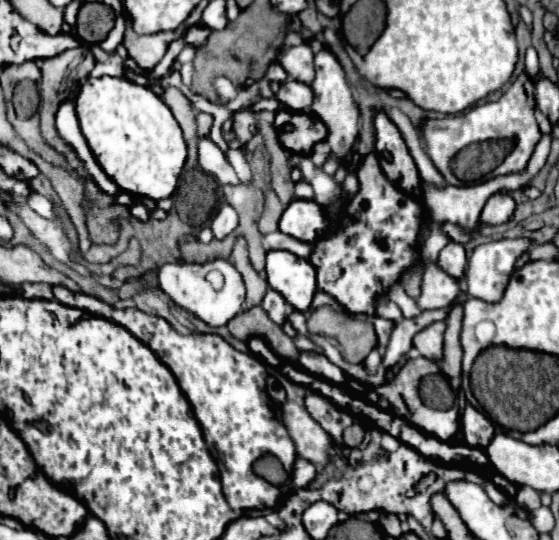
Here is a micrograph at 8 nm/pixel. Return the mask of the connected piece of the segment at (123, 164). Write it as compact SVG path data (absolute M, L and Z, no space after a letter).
M86 78L74 102L80 130L108 178L124 192L160 200L176 191L186 144L170 108L150 88L124 78Z

